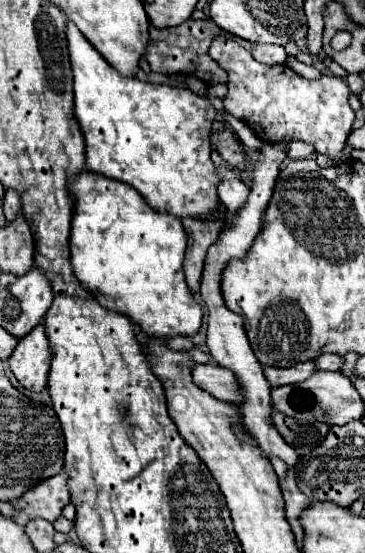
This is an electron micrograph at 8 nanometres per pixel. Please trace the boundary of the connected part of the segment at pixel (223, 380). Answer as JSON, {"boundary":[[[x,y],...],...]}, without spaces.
{"boundary":[[[194,363],[192,379],[200,389],[208,391],[220,401],[228,401],[228,403],[242,401],[242,395],[238,395],[238,383],[234,375],[224,367],[218,367],[212,363],[206,363],[206,365]]]}

